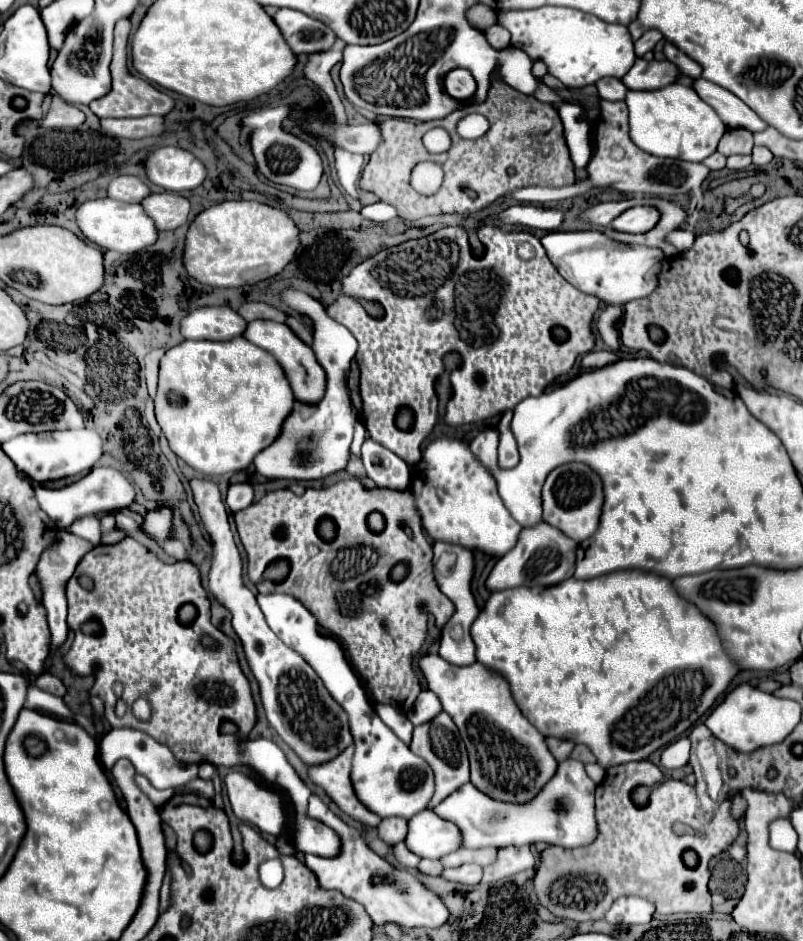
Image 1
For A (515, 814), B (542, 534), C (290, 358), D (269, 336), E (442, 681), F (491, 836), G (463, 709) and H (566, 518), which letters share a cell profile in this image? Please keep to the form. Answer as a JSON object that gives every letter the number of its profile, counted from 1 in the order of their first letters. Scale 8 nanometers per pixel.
{"A":1,"B":2,"C":3,"D":3,"E":4,"F":1,"G":4,"H":5}

